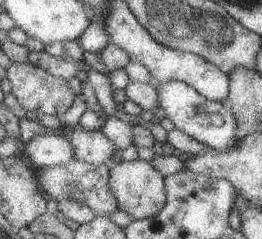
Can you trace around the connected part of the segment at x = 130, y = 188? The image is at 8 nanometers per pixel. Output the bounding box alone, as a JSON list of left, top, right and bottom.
[110,159,167,221]

